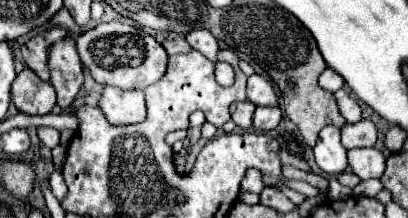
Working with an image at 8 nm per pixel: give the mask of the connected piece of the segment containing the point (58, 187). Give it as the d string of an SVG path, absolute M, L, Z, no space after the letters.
M55 170L55 172L51 174L51 180L49 180L49 184L51 184L51 190L53 190L55 198L61 202L61 200L65 198L65 194L67 194L67 186L65 186L65 182L63 182L63 176L61 176L61 172L59 172L59 170Z

